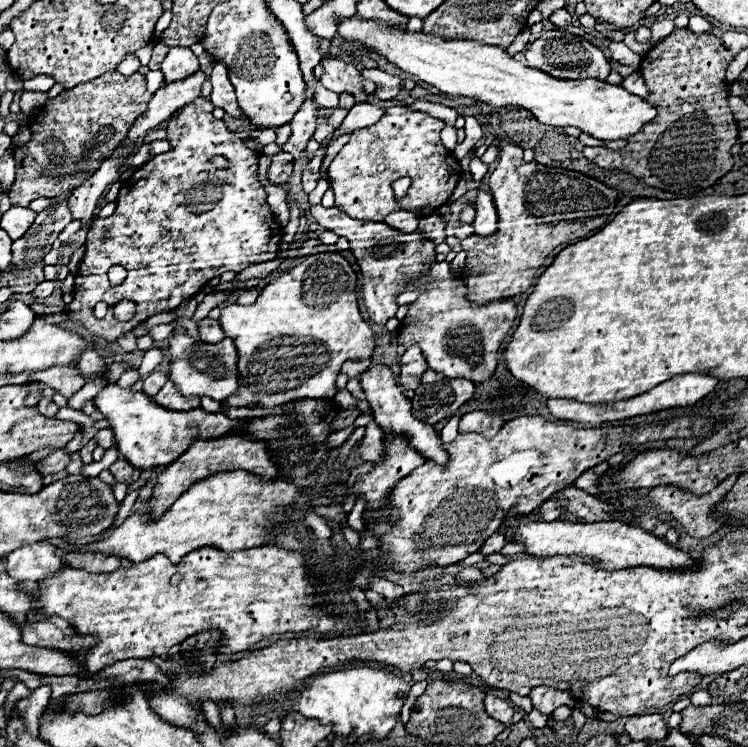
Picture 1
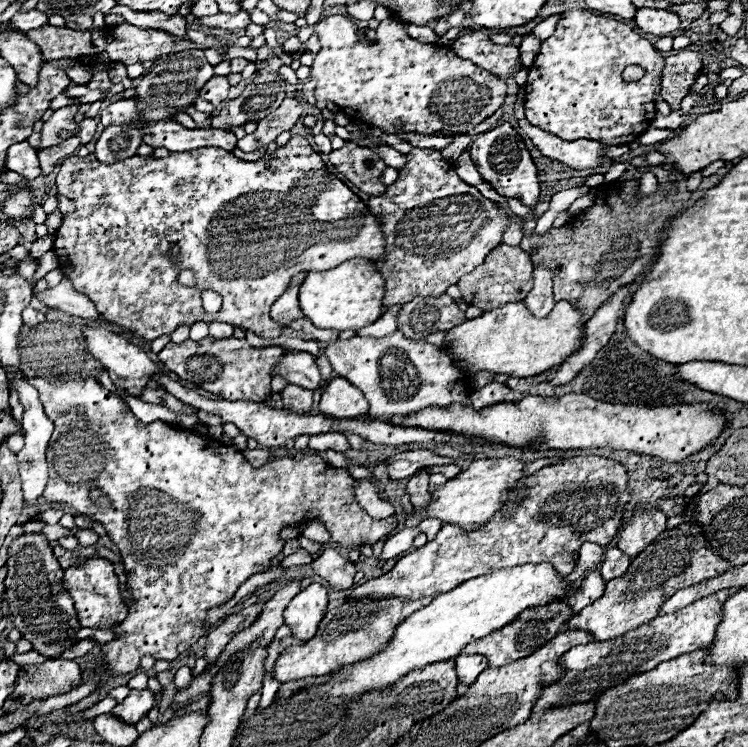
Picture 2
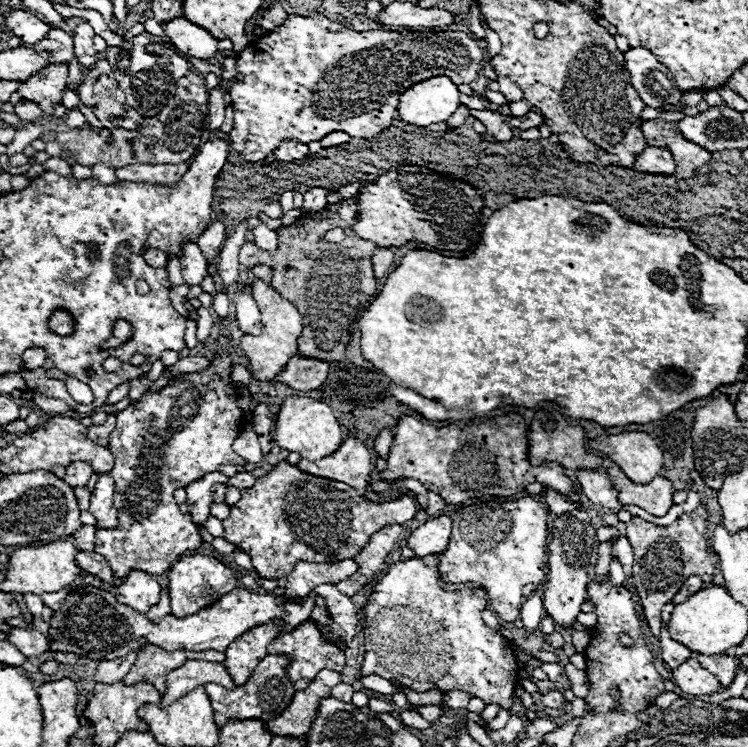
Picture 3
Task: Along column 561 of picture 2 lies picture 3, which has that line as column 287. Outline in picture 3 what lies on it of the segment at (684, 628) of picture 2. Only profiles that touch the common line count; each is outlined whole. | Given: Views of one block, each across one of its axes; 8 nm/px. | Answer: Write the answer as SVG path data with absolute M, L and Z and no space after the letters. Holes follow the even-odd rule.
M266 656L264 660L260 660L260 664L254 668L250 680L244 686L238 686L234 690L226 690L214 682L206 684L204 690L212 702L214 708L214 718L216 718L216 726L222 728L230 718L232 720L248 720L248 718L256 718L262 720L264 724L274 720L278 714L282 714L288 704L294 698L294 686L292 682L286 678L286 666L288 666L288 658L284 656Z

